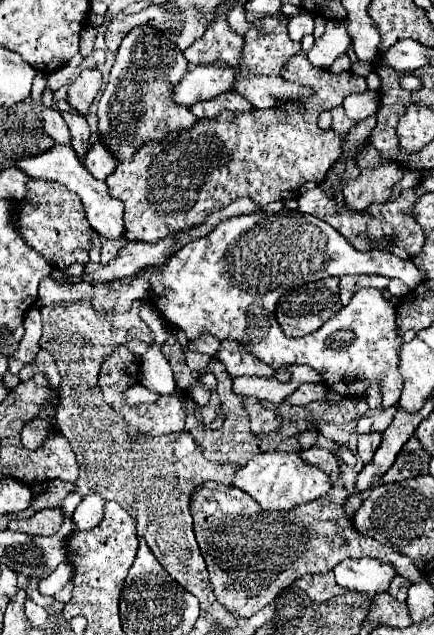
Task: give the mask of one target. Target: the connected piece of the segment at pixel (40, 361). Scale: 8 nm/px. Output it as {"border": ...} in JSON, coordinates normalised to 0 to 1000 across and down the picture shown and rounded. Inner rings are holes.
{"border":[[[90,551],[90,557],[81,561],[81,567],[48,583],[44,595],[48,595],[48,598],[67,598],[67,595],[76,595],[76,589],[85,589],[85,586],[104,586],[104,589],[108,589],[113,611],[118,611],[118,617],[131,620],[131,627],[136,627],[136,617],[141,617],[136,598],[141,598],[141,592],[136,592],[136,583],[131,583],[131,573],[127,573],[122,561],[118,561],[108,551]]]}

